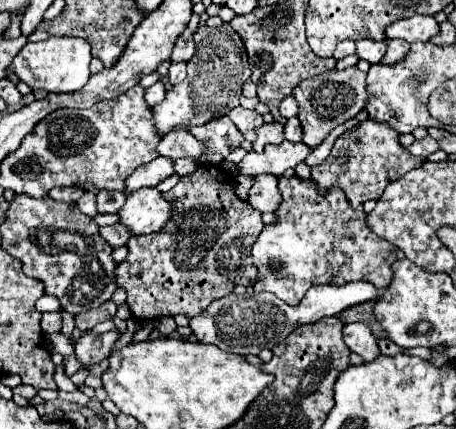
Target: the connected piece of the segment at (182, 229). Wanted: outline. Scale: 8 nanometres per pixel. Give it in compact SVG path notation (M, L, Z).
M200 165L192 175L184 175L180 177L180 181L176 183L176 187L172 187L170 191L164 193L164 197L170 201L172 205L172 219L156 233L156 235L140 235L140 237L132 237L128 241L128 257L116 267L116 281L122 289L128 291L128 307L132 311L132 315L136 319L156 319L156 317L174 317L174 315L186 315L186 317L194 317L198 315L200 311L204 311L212 301L232 293L232 289L236 285L244 285L244 287L250 287L256 283L256 267L252 263L252 245L256 241L256 237L260 235L260 231L264 229L264 223L262 223L262 213L256 211L248 201L242 201L238 199L238 195L234 193L234 187L230 181L226 181L226 173L222 173L216 165Z

